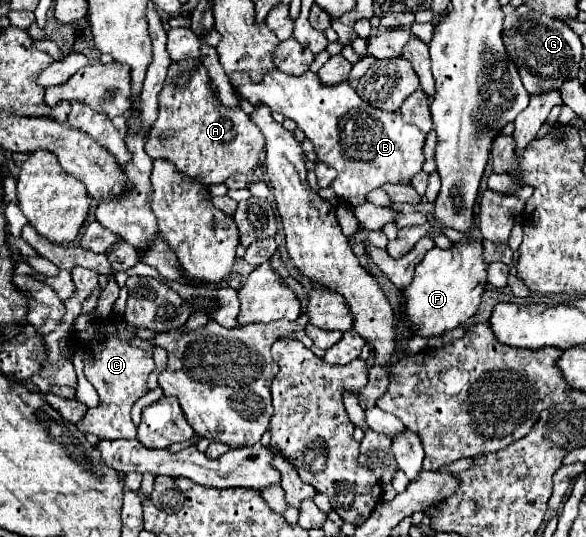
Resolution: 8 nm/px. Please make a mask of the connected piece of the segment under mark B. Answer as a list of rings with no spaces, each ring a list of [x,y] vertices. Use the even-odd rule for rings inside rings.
[[[280,70],[268,72],[258,84],[254,84],[250,76],[234,72],[230,74],[230,82],[250,104],[262,102],[270,106],[270,110],[280,112],[298,124],[306,138],[314,142],[318,160],[338,172],[330,188],[348,208],[366,204],[368,192],[382,188],[384,184],[410,184],[422,170],[422,146],[426,136],[412,124],[402,122],[398,112],[384,112],[366,104],[350,82],[328,86],[322,84],[314,72],[290,76]]]

